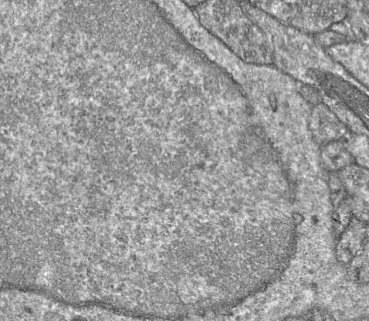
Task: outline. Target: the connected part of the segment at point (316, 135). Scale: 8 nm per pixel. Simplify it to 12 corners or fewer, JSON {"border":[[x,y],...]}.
{"border":[[322,102],[312,106],[309,129],[321,146],[343,140],[347,126]]}

